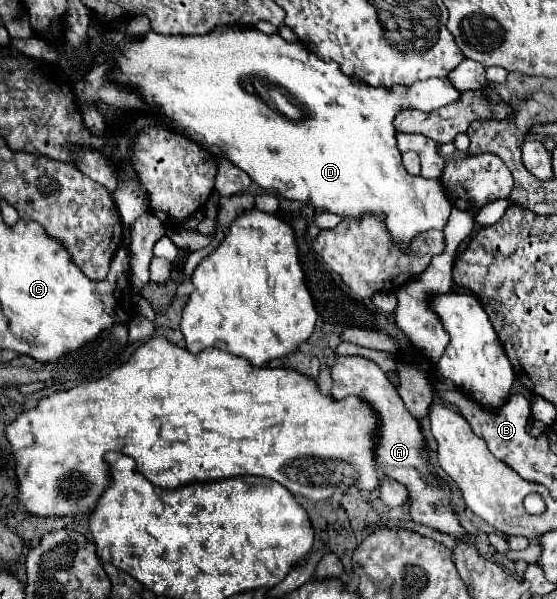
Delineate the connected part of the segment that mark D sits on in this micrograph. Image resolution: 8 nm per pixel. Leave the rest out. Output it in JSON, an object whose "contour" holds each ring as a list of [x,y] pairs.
{"contour":[[[121,20],[121,24],[117,26],[117,22],[113,24],[111,32],[107,34],[107,54],[115,58],[115,68],[111,78],[125,88],[131,88],[135,92],[139,92],[147,102],[155,104],[159,110],[159,118],[167,124],[173,126],[173,130],[177,130],[179,134],[185,134],[187,138],[193,138],[193,142],[197,142],[199,146],[205,146],[207,152],[211,152],[217,158],[227,158],[229,162],[233,162],[237,168],[245,170],[251,180],[255,180],[261,188],[277,192],[279,196],[287,198],[287,200],[297,200],[297,202],[309,202],[313,208],[325,210],[325,212],[333,212],[337,216],[343,218],[363,218],[365,214],[371,216],[385,216],[385,226],[391,234],[391,242],[397,244],[397,248],[403,254],[409,254],[409,246],[413,242],[413,238],[421,232],[427,230],[443,230],[447,224],[447,218],[451,214],[451,202],[445,196],[445,188],[437,178],[423,178],[423,176],[413,176],[409,174],[403,164],[401,164],[401,152],[397,148],[397,140],[395,140],[395,126],[393,126],[393,118],[399,110],[403,108],[419,108],[419,110],[437,110],[441,106],[447,106],[451,102],[457,102],[457,98],[461,98],[461,92],[451,84],[449,78],[429,78],[425,82],[415,82],[413,86],[409,86],[409,90],[405,90],[403,86],[397,86],[397,90],[381,90],[381,88],[373,88],[365,82],[357,82],[355,78],[347,78],[337,62],[325,62],[321,58],[317,58],[313,52],[309,52],[301,42],[293,44],[283,40],[279,34],[263,34],[257,28],[239,28],[239,26],[219,26],[217,30],[203,34],[203,36],[161,36],[157,32],[149,32],[145,38],[139,38],[135,42],[125,42],[125,26],[127,22]]]}

